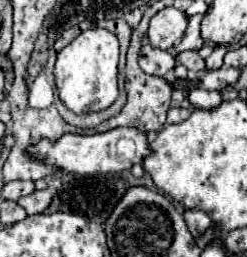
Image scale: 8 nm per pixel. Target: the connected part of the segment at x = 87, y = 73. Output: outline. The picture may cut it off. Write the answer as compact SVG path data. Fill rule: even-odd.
M87 29L75 37L59 55L55 63L55 83L59 99L77 115L89 111L103 111L117 99L117 61L119 43L107 29Z

